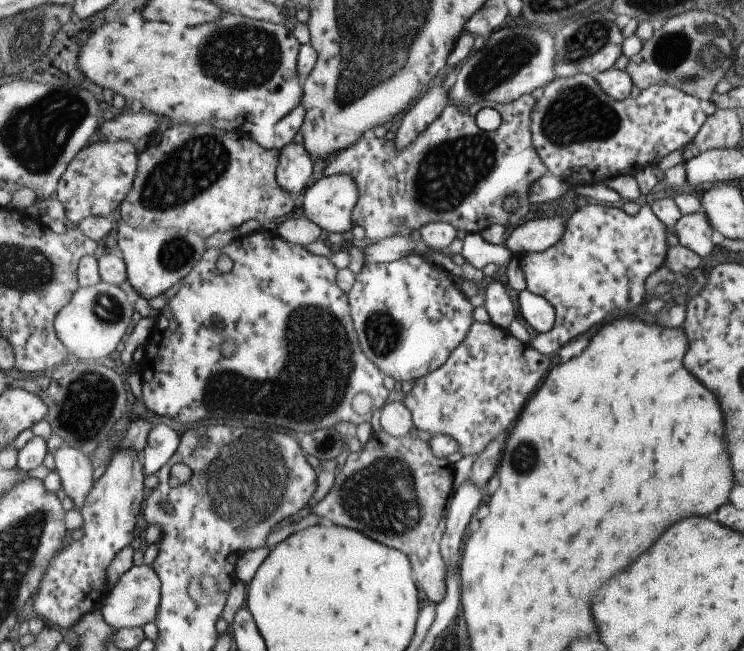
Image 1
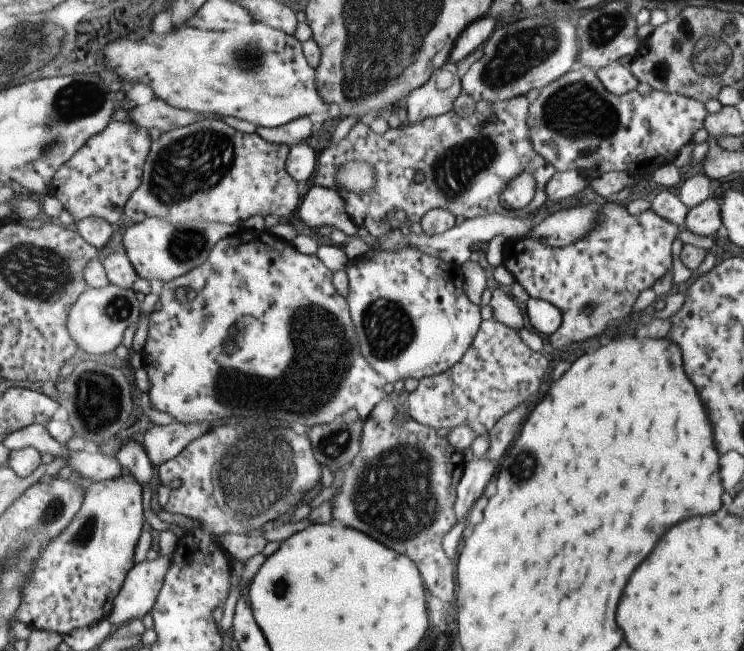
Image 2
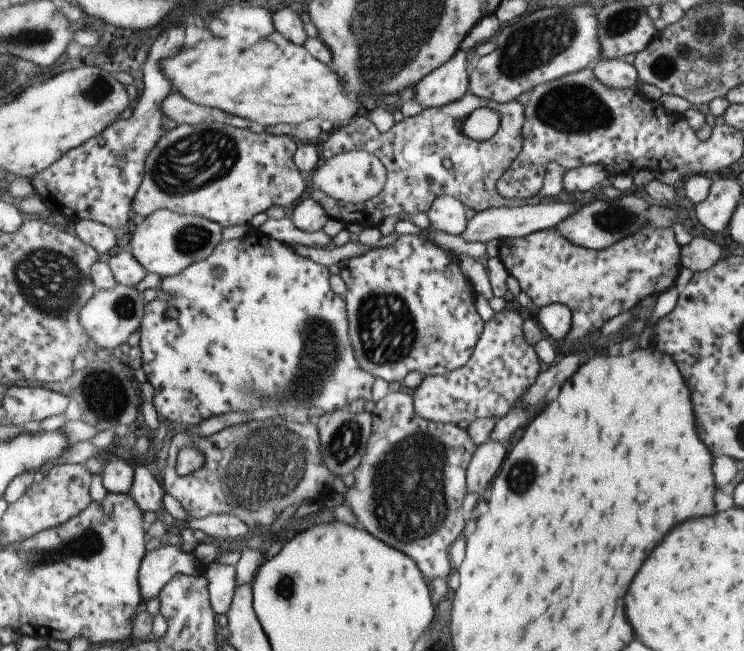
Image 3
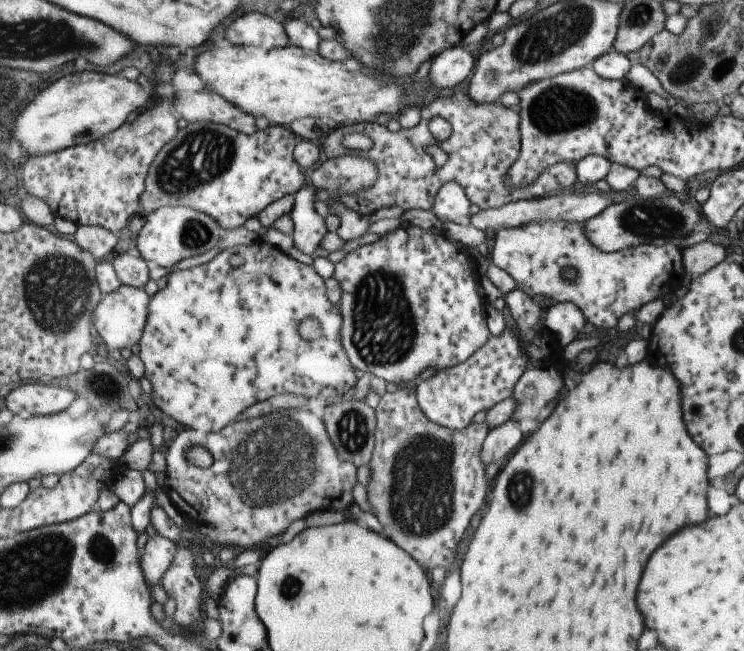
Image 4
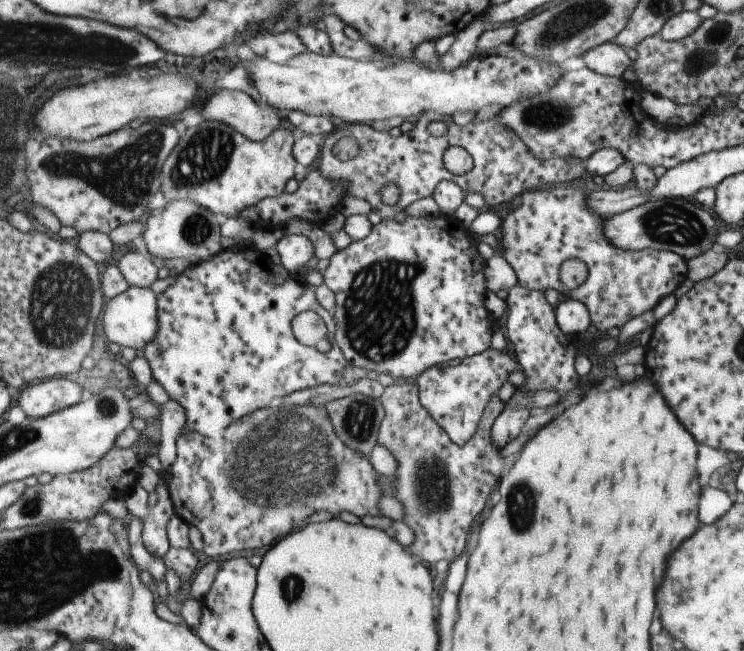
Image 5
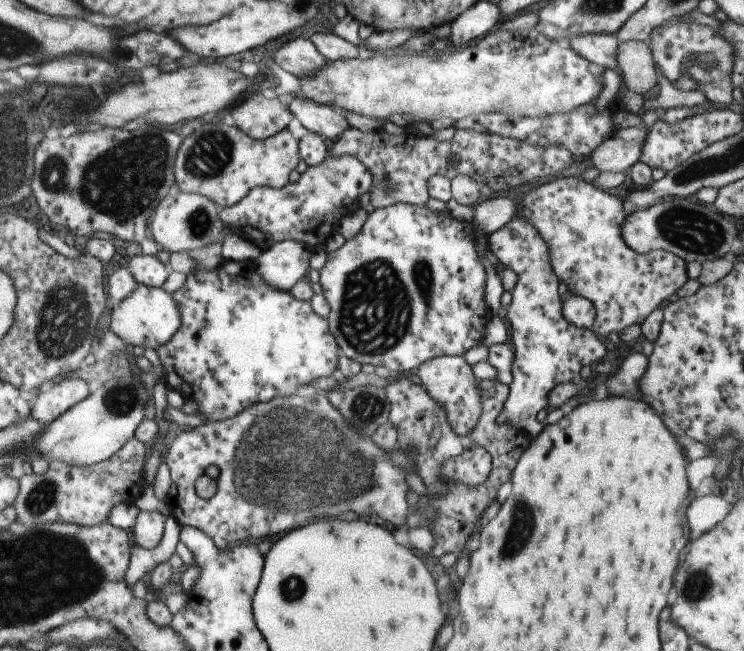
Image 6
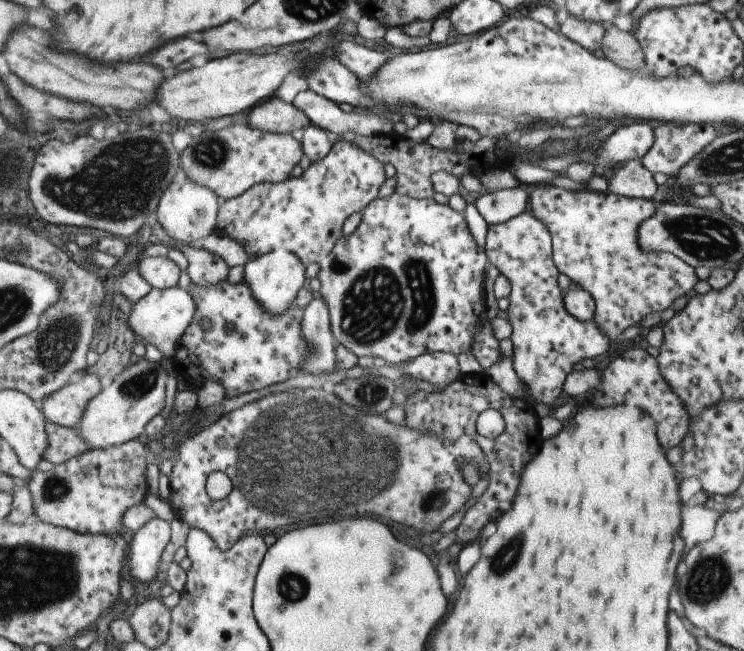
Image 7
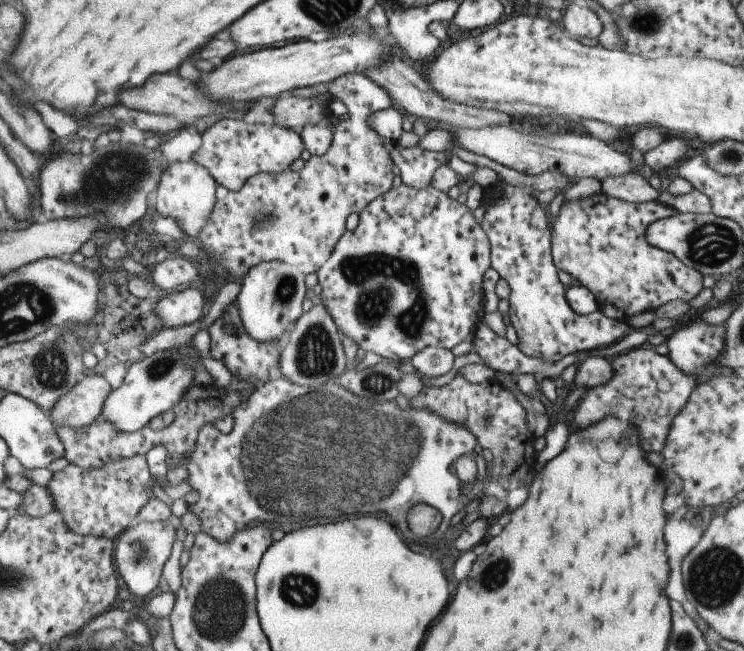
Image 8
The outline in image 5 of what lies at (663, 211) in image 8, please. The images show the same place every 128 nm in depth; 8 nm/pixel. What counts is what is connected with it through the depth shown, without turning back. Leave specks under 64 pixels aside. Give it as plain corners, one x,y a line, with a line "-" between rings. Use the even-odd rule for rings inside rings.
563,185
537,191
525,191
519,196
514,209
502,214
498,235
503,260
511,266
520,287
527,290
544,291
547,288
557,290
559,296
581,302
588,310
590,324
605,332
609,328
619,329
627,320
647,310
653,310
664,296
671,294
686,279
686,260
669,251
641,249
640,251
621,251
608,244
602,235
602,220
586,209
587,190
565,188
-
568,258
577,258
585,263
587,276
585,281
571,290
562,285
557,277
561,262

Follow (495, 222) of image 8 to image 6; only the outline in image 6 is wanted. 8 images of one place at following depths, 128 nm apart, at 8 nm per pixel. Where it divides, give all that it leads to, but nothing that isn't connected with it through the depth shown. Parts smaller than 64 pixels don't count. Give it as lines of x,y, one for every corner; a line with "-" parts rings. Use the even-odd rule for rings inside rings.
516,213
515,218
509,220
500,230
489,235
486,240
487,249
502,266
515,273
517,278
515,287
510,291
511,304
507,306
507,311
503,315
509,331
510,346
513,346
513,363
510,369
513,381
508,385
508,396
498,413
496,423
498,425
507,424
509,427
521,431
522,435
528,435
533,439
544,428
543,424
537,422
536,414
539,410
546,408
546,395
549,390
564,383
581,389
582,378
579,375
581,367
604,360
606,351
591,330
572,326
562,318
563,298
557,294
558,283
549,265
544,241
537,235
537,232
534,232
531,224
528,224
520,214

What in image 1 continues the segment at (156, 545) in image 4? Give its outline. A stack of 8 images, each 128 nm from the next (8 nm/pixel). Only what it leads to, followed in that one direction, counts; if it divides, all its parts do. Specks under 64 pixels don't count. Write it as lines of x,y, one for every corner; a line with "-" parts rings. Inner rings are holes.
149,565
129,567
108,592
100,613
103,620
113,629
141,628
144,624
153,623
160,603
160,580

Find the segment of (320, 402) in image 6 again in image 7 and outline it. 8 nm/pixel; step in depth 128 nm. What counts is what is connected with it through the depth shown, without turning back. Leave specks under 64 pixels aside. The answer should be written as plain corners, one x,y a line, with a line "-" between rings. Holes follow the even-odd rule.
298,389
286,390
281,393
274,393
263,397
255,402
247,403
231,412
220,416
215,422
211,422
209,426
197,428
183,440
177,448
177,456
175,462
172,463
171,473
168,475
170,493
167,501
172,508
175,518
180,518
183,522
187,522
189,527
195,529
203,529
213,540
218,549
225,551
231,548
240,537
245,536
245,532
273,532
273,536
277,536
277,532
289,532
289,528
301,528
301,524
313,524
315,520
329,520
329,516
333,516
333,520
345,520
346,518
363,517
363,516
381,516
385,520
391,520
395,524
401,526
413,526
417,533
427,534
437,530
446,518
449,518
455,512
459,511
470,494
470,490
461,472
453,470
453,458
463,458
465,460
473,460
475,458
483,458
484,454
481,447
467,435
461,435
456,441
446,441
441,437
408,429
403,423
394,425
386,422
383,415
360,413
353,407
349,407
341,402
333,393
326,393
321,389
-
210,472
223,472
227,478
231,479
231,492
225,498
219,500
211,500
205,494
205,480

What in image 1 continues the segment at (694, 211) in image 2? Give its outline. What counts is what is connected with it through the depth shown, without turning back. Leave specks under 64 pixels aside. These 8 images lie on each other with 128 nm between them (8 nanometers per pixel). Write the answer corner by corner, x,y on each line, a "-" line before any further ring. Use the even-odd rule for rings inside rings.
702,210
683,215
674,224
674,234
677,236
678,244
692,250
701,258
706,257
713,248
714,233

